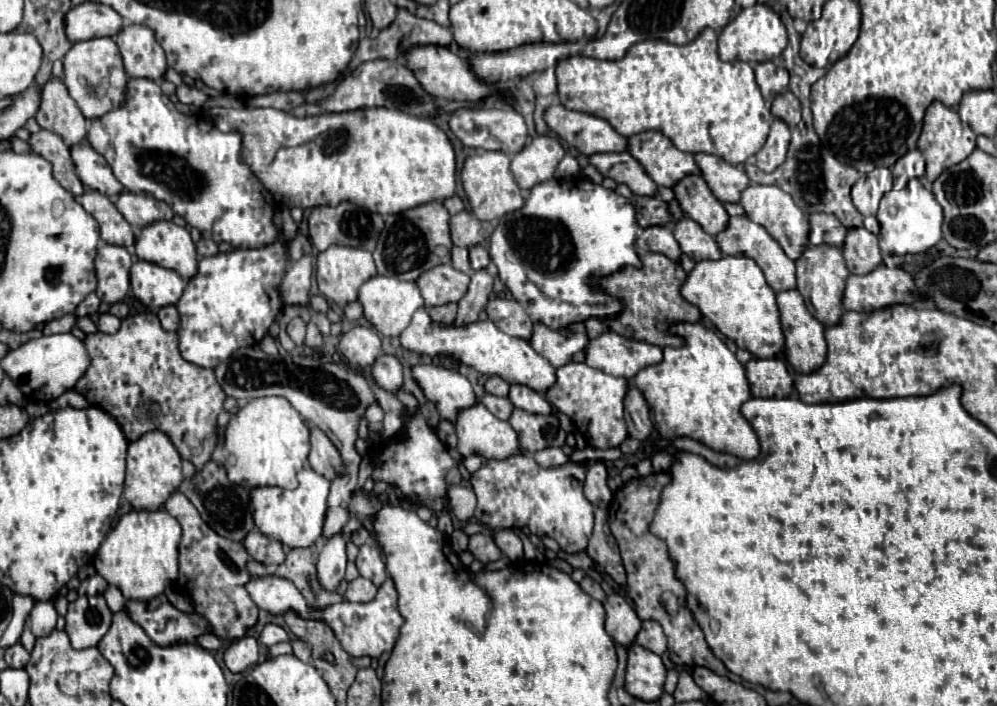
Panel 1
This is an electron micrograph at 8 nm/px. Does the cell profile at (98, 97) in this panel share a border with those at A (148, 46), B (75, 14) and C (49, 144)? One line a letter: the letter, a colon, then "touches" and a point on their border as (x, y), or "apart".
A: touches (120, 56)
B: touches (92, 38)
C: apart

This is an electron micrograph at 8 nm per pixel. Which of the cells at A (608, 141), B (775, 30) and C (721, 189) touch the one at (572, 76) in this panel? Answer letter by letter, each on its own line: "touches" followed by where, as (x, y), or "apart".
A: touches (596, 116)
B: touches (731, 60)
C: touches (720, 158)

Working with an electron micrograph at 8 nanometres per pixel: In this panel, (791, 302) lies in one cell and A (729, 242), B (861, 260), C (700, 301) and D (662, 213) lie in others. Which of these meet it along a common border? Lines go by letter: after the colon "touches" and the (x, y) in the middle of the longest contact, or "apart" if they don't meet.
A: touches (785, 290)
B: apart
C: touches (780, 322)
D: apart

